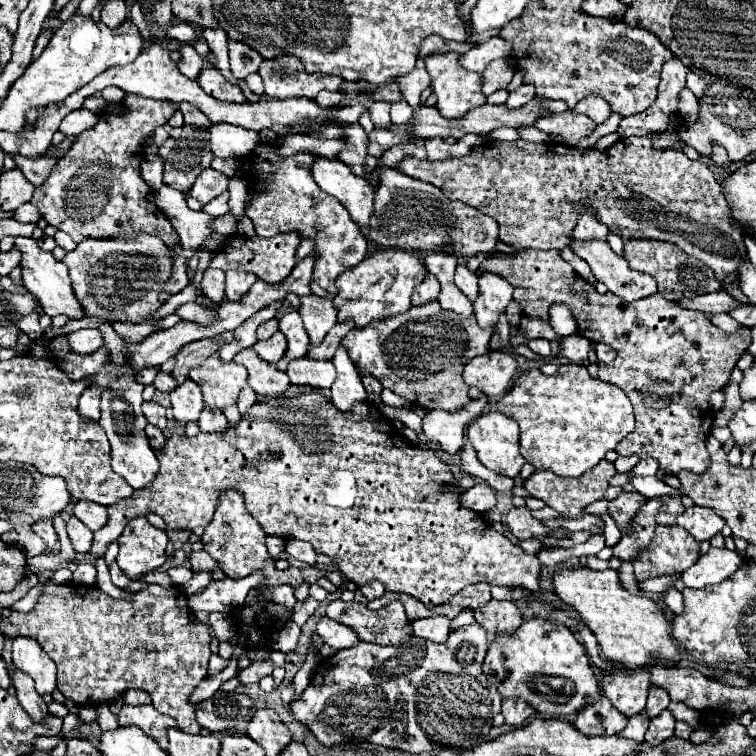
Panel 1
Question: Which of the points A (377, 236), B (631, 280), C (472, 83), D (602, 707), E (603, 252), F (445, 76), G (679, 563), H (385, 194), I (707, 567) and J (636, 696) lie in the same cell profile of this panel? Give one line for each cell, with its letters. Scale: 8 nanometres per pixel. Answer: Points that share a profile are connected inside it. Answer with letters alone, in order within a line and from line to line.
A H
B E
C F
D
G
I
J

